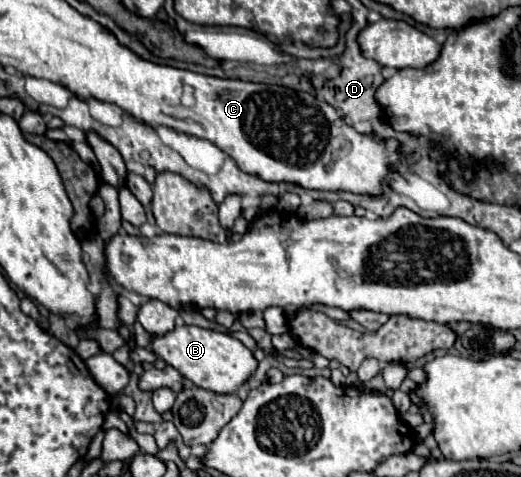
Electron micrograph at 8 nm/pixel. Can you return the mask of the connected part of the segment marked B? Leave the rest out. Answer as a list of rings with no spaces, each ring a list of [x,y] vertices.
[[[177,325],[163,337],[153,335],[153,351],[171,367],[175,367],[187,381],[215,393],[237,393],[237,389],[257,371],[257,359],[239,339],[191,325]]]

